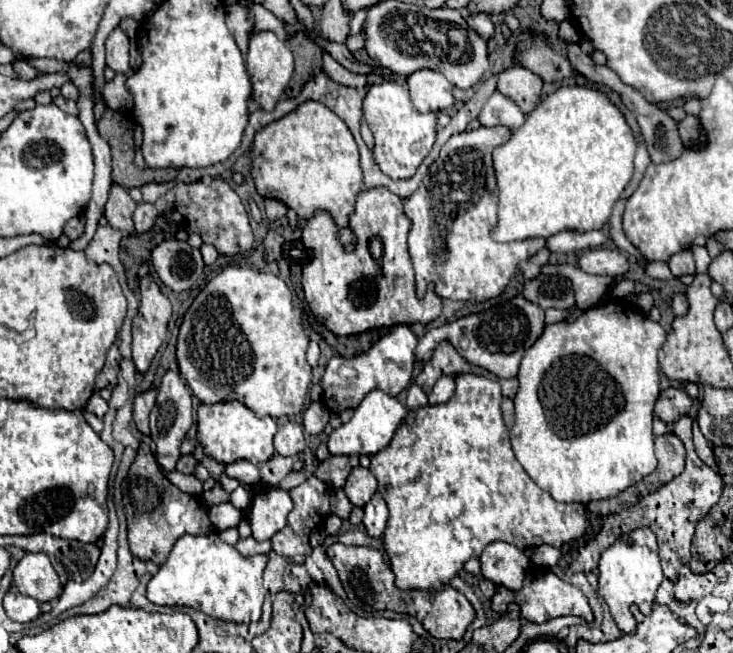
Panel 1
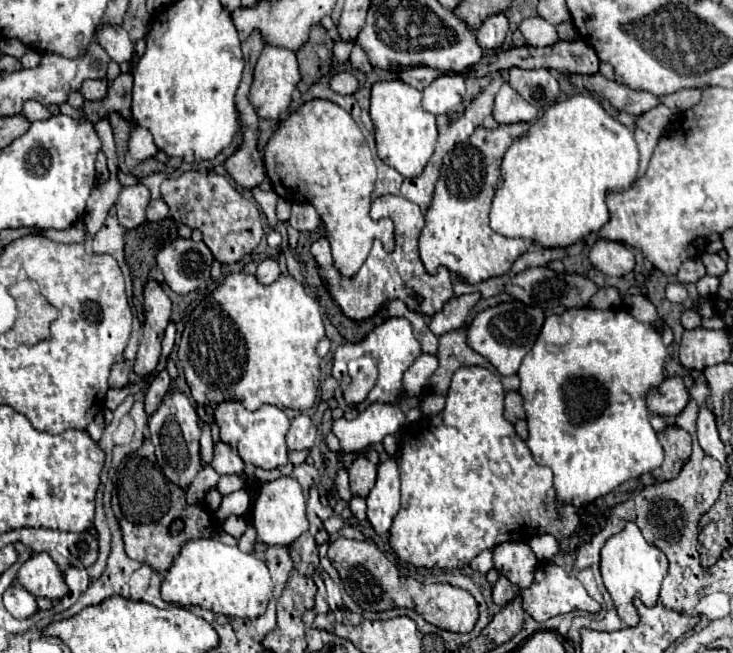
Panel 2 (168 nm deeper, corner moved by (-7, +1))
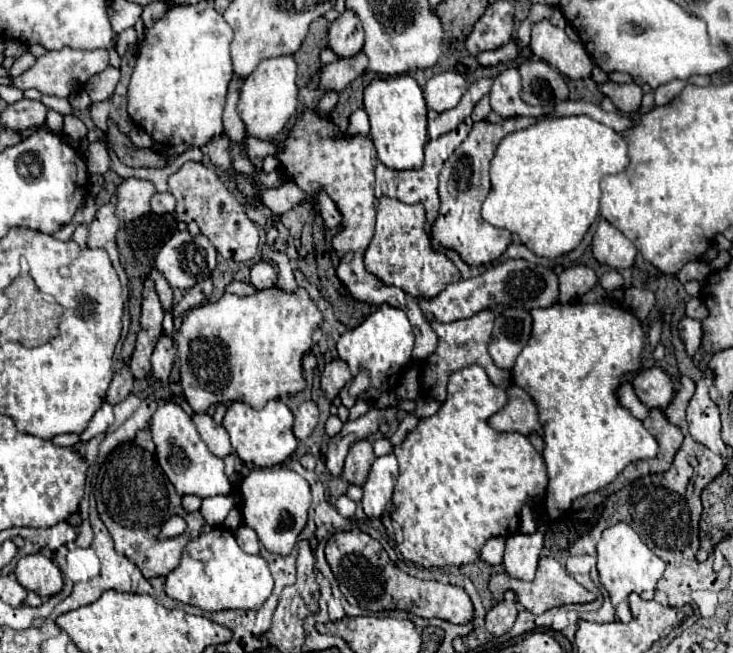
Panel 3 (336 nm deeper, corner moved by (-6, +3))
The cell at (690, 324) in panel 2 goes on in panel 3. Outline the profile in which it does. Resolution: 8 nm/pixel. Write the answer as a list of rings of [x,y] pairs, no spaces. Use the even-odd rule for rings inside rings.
[[[685,316],[685,318],[679,322],[679,336],[681,336],[681,340],[685,342],[687,354],[690,358],[693,358],[701,346],[701,336],[703,336],[701,322],[699,322],[699,320],[693,320],[693,318],[689,318],[689,316]]]

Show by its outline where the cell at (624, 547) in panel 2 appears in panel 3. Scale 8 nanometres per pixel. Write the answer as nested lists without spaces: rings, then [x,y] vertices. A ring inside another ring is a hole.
[[[619,522],[607,528],[597,544],[597,570],[601,576],[601,584],[611,596],[611,602],[619,620],[629,622],[633,618],[629,610],[629,602],[627,602],[629,594],[637,592],[643,600],[653,600],[655,586],[661,580],[663,570],[665,570],[665,562],[643,544],[639,534],[629,524]]]

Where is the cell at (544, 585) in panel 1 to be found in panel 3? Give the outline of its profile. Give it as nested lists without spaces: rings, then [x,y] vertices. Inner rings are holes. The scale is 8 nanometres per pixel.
[[[541,558],[539,560],[539,570],[537,570],[537,576],[533,582],[515,580],[507,574],[497,574],[497,576],[491,576],[489,590],[493,592],[493,596],[497,600],[503,598],[505,590],[513,590],[517,594],[519,604],[523,604],[523,608],[533,612],[533,614],[543,614],[543,612],[557,608],[557,606],[563,606],[563,604],[587,604],[587,602],[595,600],[595,594],[585,590],[577,580],[573,580],[571,574],[565,570],[565,566],[561,566],[555,558]]]

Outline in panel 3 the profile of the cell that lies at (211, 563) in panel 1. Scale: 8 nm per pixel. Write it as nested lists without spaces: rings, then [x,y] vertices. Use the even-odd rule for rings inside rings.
[[[223,526],[191,540],[183,550],[181,564],[165,578],[167,596],[183,604],[199,606],[201,610],[259,610],[271,596],[271,590],[273,578],[269,564],[261,556],[243,552],[233,532]]]

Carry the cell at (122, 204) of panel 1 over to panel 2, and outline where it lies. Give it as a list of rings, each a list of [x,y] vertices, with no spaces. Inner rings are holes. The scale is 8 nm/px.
[[[144,184],[126,186],[120,190],[120,196],[116,200],[118,210],[118,222],[124,228],[136,228],[146,220],[146,206],[150,202],[150,190]]]

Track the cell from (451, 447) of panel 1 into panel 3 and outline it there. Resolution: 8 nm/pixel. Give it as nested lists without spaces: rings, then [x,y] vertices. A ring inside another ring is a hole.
[[[467,366],[449,376],[447,400],[441,404],[439,412],[419,420],[417,428],[411,430],[399,446],[392,445],[387,438],[375,441],[376,457],[395,452],[399,460],[399,480],[381,522],[405,560],[425,568],[471,564],[479,558],[479,552],[489,538],[507,538],[519,532],[525,504],[531,504],[537,514],[543,510],[547,492],[547,466],[543,456],[529,444],[527,436],[497,432],[489,426],[489,418],[505,404],[505,390],[491,384],[481,366]]]

